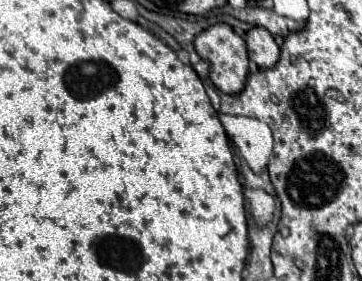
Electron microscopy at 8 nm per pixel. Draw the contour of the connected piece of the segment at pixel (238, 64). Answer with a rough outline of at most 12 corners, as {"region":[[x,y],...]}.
{"region":[[218,23],[194,39],[210,79],[226,95],[248,79],[246,41]]}

